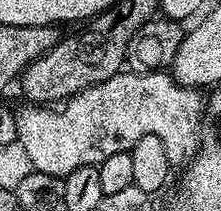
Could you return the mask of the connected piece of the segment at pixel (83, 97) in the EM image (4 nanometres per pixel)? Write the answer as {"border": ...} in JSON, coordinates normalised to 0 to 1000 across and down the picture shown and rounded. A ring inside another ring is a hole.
{"border":[[[561,327],[543,351],[326,455],[267,493],[262,517],[235,498],[109,498],[109,512],[86,512],[72,526],[72,654],[131,725],[149,810],[276,839],[335,820],[335,801],[439,787],[480,763],[480,744],[516,744],[516,725],[593,716],[611,678],[643,668],[643,649],[683,640],[715,649],[715,668],[751,687],[760,758],[783,796],[814,801],[896,711],[928,521],[928,455],[891,417],[824,408],[774,351],[742,336],[611,341]]]}

